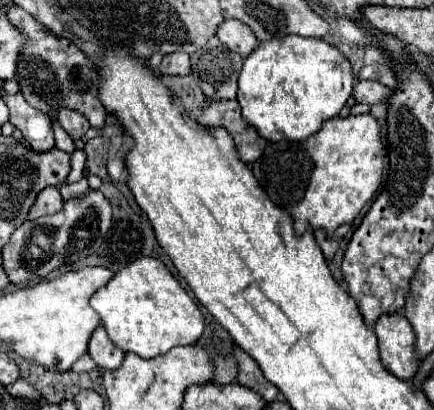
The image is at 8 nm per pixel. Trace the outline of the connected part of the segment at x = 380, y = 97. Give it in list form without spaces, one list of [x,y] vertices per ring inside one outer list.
[[[360,80],[354,88],[354,98],[356,102],[364,102],[364,104],[380,104],[384,100],[388,100],[388,96],[392,94],[392,90],[380,82],[372,82],[372,80]]]

